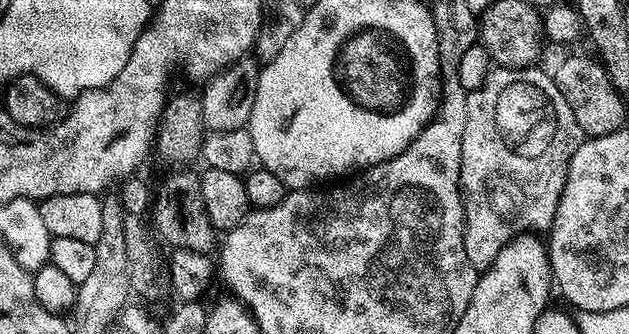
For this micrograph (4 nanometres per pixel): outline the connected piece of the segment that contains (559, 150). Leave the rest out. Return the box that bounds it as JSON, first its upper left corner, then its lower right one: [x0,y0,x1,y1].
[460,68,582,272]

